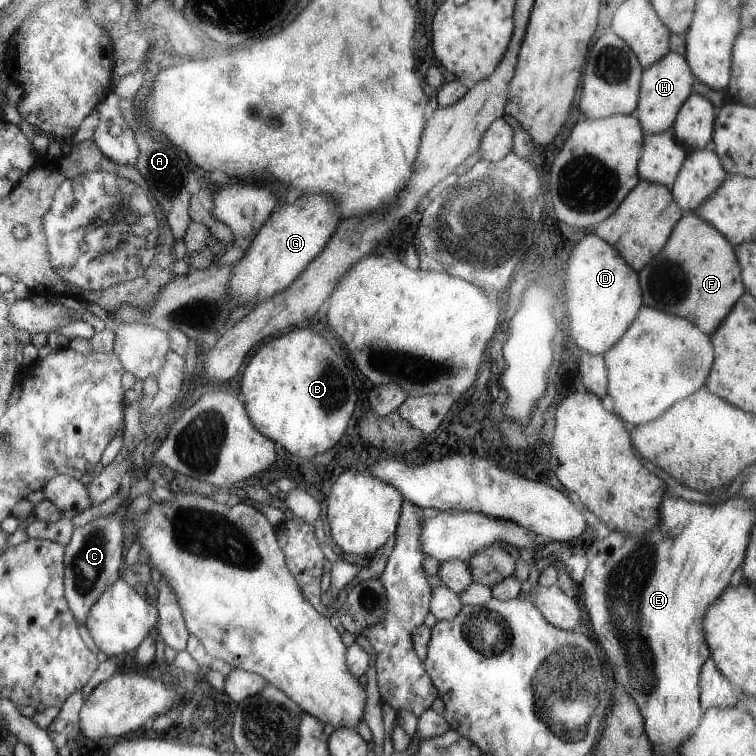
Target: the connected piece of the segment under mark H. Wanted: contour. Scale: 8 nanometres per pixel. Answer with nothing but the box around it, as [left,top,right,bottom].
[631,52,696,133]

